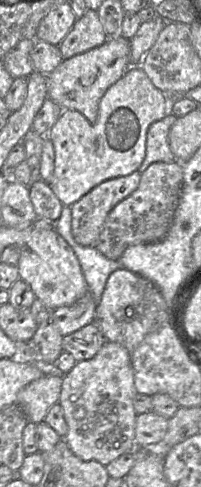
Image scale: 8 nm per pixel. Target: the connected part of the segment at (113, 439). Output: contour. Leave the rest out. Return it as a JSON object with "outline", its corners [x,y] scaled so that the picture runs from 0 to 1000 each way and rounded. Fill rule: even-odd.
{"outline":[[[522,700],[453,737],[383,743],[313,776],[294,830],[318,844],[338,889],[318,903],[418,947],[483,947],[527,959],[617,930],[672,924],[667,760],[637,719]]]}

